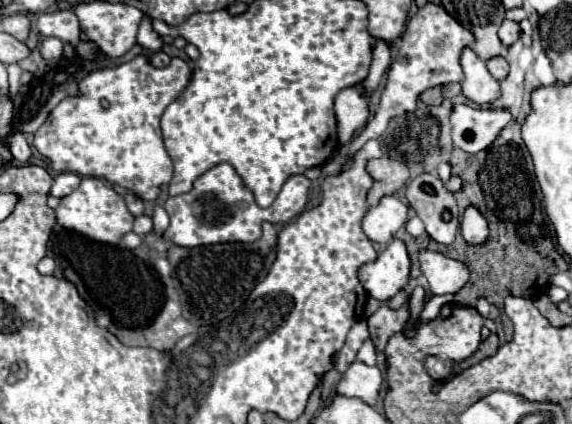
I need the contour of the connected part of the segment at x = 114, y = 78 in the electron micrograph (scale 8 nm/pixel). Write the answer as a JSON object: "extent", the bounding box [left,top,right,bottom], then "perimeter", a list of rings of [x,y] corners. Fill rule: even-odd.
{"extent":[34,55,190,201],"perimeter":[[[138,55],[118,67],[92,71],[82,79],[82,97],[66,97],[66,101],[60,101],[46,123],[34,133],[34,145],[58,173],[72,171],[82,177],[92,175],[122,185],[144,201],[156,201],[162,193],[162,185],[168,185],[172,181],[172,161],[162,143],[160,117],[164,109],[186,89],[188,83],[190,67],[180,57],[174,57],[168,67],[154,67],[146,55]],[[102,99],[110,103],[108,109],[102,109]]]}

